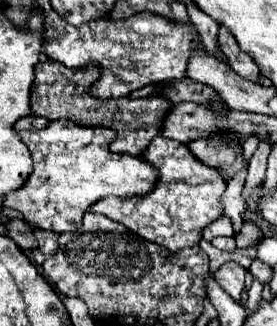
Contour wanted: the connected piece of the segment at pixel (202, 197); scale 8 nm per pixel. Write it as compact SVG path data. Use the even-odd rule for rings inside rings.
M157 135L149 149L143 153L143 157L159 169L159 181L155 189L149 195L133 197L133 199L115 199L105 197L93 205L93 213L107 215L109 219L123 223L127 229L143 237L145 241L157 243L171 253L177 253L185 247L199 245L203 237L203 229L223 217L223 205L221 195L227 187L227 181L219 175L217 169L201 163L187 145L181 145L179 141L167 139Z

